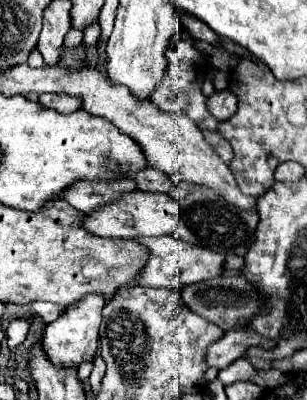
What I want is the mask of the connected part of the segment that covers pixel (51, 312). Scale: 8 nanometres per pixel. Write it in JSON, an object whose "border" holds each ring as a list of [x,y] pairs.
{"border":[[[30,302],[30,308],[32,312],[42,320],[42,322],[52,322],[56,316],[60,316],[62,308],[64,306],[58,306],[58,304],[52,304],[52,302]]]}

